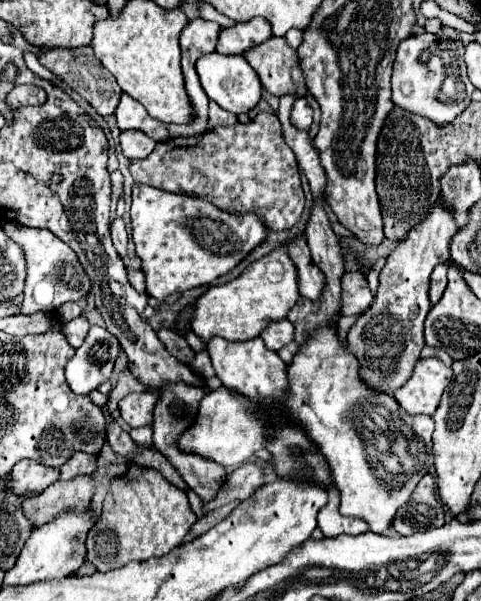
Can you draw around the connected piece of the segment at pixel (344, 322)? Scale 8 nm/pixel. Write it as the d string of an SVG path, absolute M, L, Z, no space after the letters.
M352 315L352 316L342 316L338 320L338 335L341 340L343 340L343 344L347 343L347 334L350 330L350 327L356 322L356 319L360 315Z

